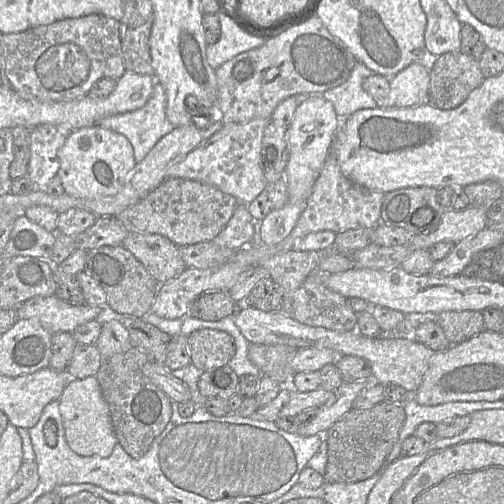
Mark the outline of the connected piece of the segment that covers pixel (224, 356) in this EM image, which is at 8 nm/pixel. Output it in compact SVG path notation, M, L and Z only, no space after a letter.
M202 328L187 336L191 364L201 371L227 365L235 354L233 337L222 330Z

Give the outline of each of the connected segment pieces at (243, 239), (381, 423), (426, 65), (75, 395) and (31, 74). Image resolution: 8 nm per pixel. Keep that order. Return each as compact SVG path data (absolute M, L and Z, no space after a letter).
M239 204L226 226L212 241L220 246L239 250L252 244L255 234L255 222L248 207Z
M382 401L371 408L349 410L326 431L327 463L324 481L355 483L375 475L398 440L404 423L402 404Z
M424 49L423 56L390 77L392 106L405 108L424 104L428 101L432 60L437 57Z
M95 376L70 379L59 398L59 410L66 442L80 456L109 456L118 443L108 404Z
M101 14L63 19L22 32L2 34L1 48L11 87L25 99L44 102L81 99L89 94L99 79L117 81L126 72L120 22Z

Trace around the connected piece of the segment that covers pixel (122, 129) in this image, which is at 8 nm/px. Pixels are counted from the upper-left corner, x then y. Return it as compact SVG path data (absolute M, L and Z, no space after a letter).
M155 78L152 95L143 107L105 117L98 126L125 136L133 146L136 163L140 163L155 144L175 128L166 115L166 93Z

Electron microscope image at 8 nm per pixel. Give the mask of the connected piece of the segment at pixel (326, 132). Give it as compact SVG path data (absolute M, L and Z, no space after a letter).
M309 95L300 100L285 134L288 154L285 178L289 199L283 207L271 211L262 219L260 228L262 243L269 246L276 245L287 238L295 227L307 207L314 183L331 152L335 134L340 126L340 119L333 104L322 95Z

